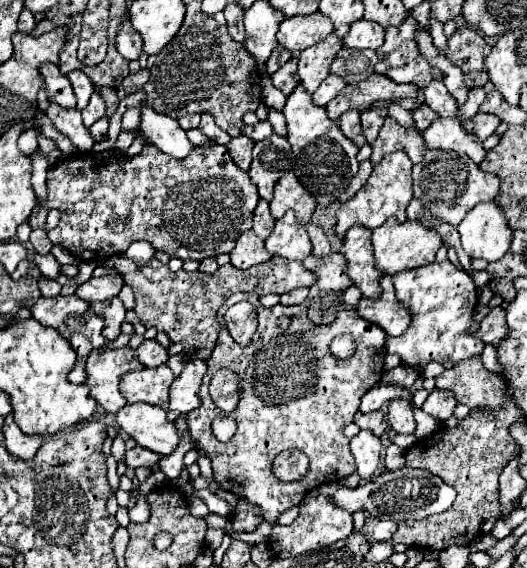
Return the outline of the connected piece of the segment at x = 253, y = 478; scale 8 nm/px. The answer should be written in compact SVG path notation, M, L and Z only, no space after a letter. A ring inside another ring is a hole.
M254 299L254 305L258 327L248 345L236 343L226 333L218 315L220 335L210 359L206 361L208 371L200 385L202 405L186 417L196 449L202 449L212 461L218 485L260 505L264 519L268 523L276 523L286 509L300 505L310 489L316 489L322 483L342 481L356 471L354 457L348 447L350 441L342 435L342 429L352 423L362 395L382 379L386 335L374 323L360 319L354 309L342 309L336 313L332 323L316 325L306 313L292 317L292 307L284 307L280 303L266 309ZM280 317L290 319L288 329L278 325ZM336 335L350 335L354 339L356 349L352 357L338 359L330 353L330 343ZM222 367L232 369L240 379L240 401L232 413L218 409L208 395L208 383L216 369ZM224 415L230 415L238 425L228 443L218 441L212 433L212 421ZM286 449L298 449L310 459L306 475L296 483L278 483L272 475L274 457Z

